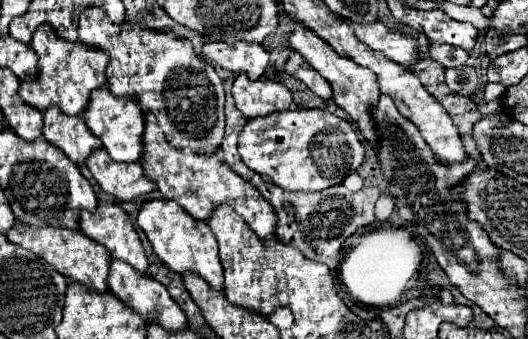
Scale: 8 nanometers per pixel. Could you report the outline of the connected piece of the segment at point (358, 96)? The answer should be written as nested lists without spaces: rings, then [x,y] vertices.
[[[292,20],[292,26],[294,26],[294,30],[286,36],[288,46],[290,46],[294,52],[302,54],[302,58],[330,82],[330,86],[332,86],[332,90],[334,90],[334,102],[336,102],[346,114],[352,116],[352,120],[358,124],[362,136],[376,148],[378,132],[374,130],[374,124],[370,122],[370,108],[378,102],[380,90],[378,90],[378,82],[376,82],[374,72],[370,72],[368,68],[362,68],[362,66],[354,64],[354,62],[348,60],[348,58],[338,56],[322,38],[314,36],[314,32],[310,32],[304,24],[296,24],[296,20]]]

